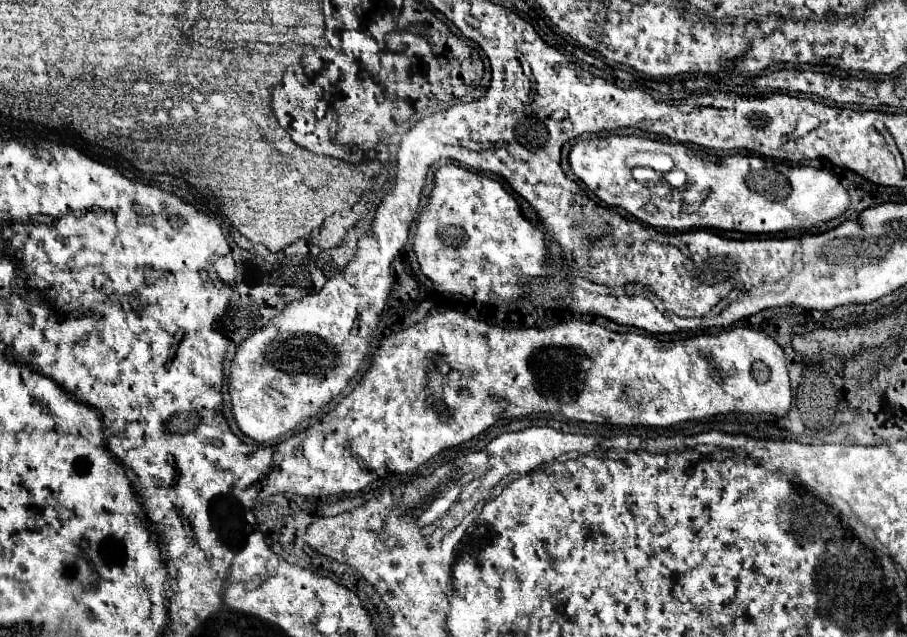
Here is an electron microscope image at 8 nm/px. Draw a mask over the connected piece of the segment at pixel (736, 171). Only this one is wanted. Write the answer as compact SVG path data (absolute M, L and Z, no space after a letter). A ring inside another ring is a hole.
M605 136L605 138L587 138L579 140L569 154L571 170L577 178L585 182L589 190L593 190L607 206L617 206L627 210L639 222L665 228L675 232L687 230L723 230L723 232L741 232L741 234L781 234L789 230L811 230L829 220L841 218L849 204L851 196L841 186L841 182L827 170L813 166L789 166L761 156L713 156L707 152L691 150L683 144L651 140L643 136ZM637 152L663 152L669 154L677 168L687 174L687 184L683 188L671 188L667 182L651 182L641 184L631 178L631 168L627 166L627 158Z

